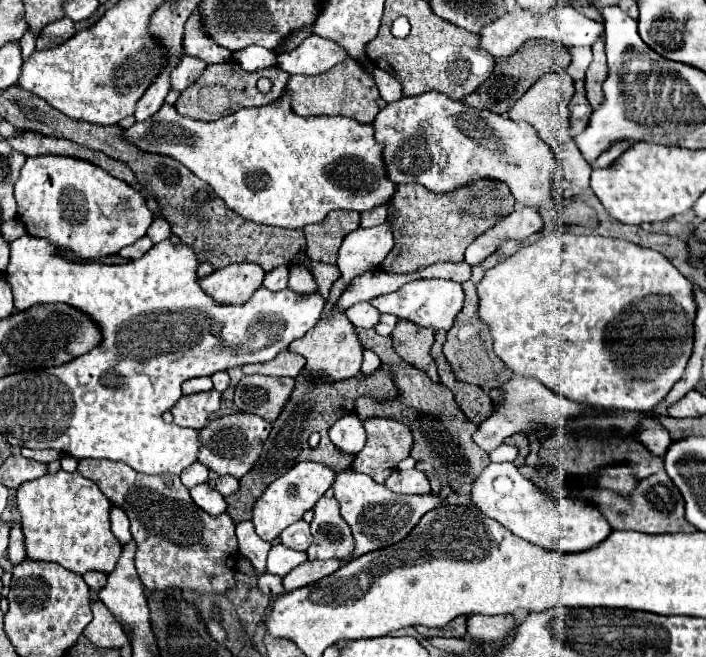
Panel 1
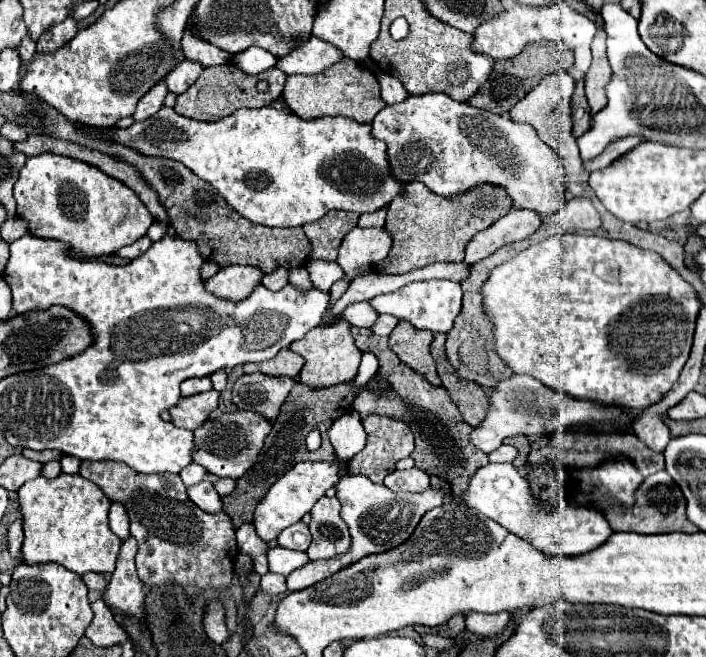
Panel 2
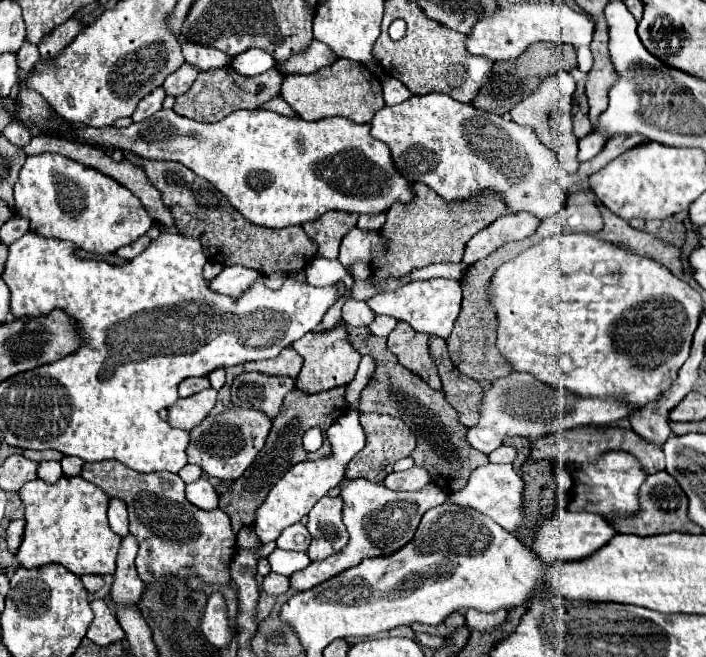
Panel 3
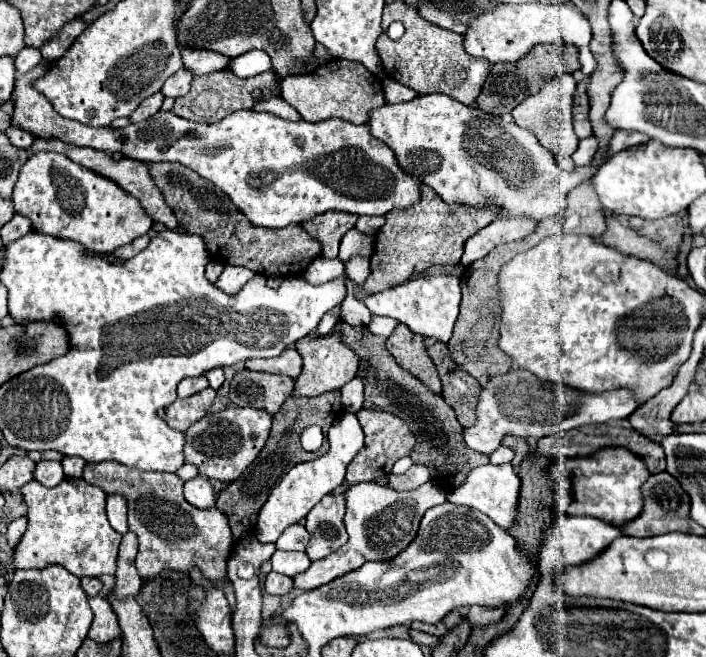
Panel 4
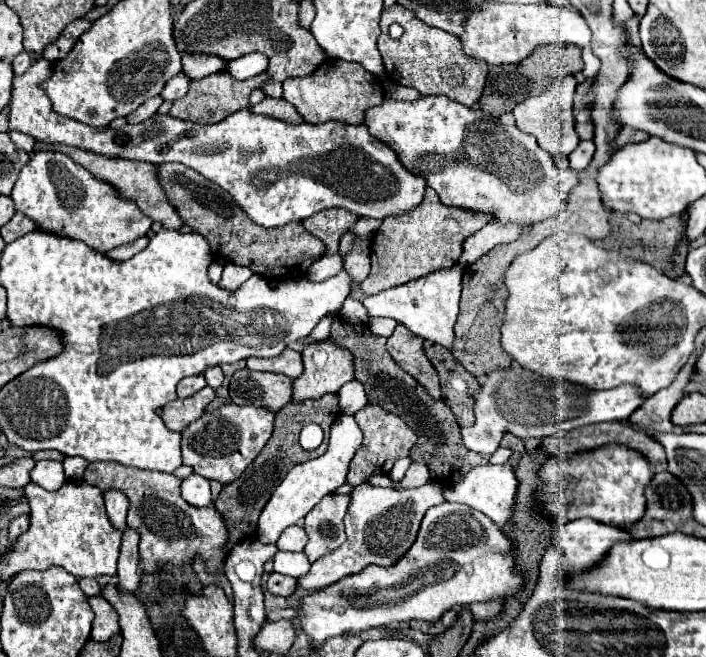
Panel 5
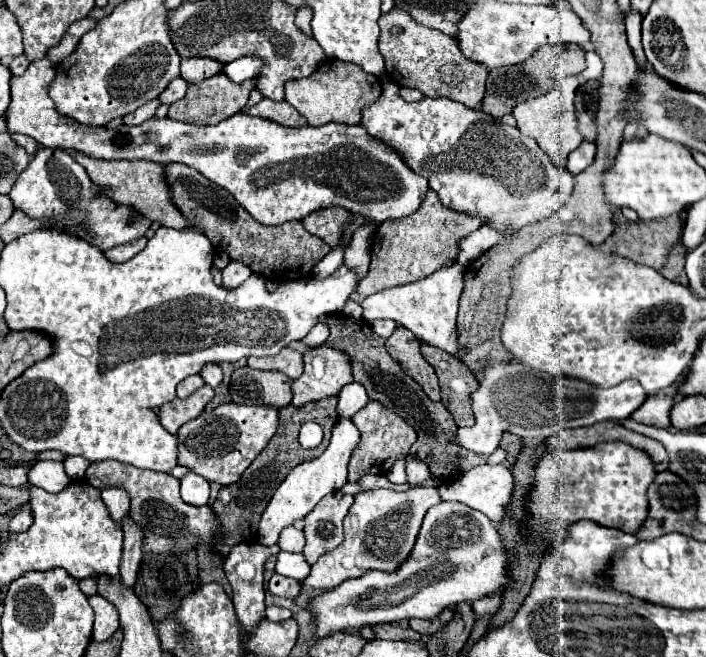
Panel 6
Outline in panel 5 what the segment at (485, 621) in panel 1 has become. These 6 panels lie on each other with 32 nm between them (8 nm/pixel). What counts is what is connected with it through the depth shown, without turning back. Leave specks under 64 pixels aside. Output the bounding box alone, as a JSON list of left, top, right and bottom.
[470,600,502,620]

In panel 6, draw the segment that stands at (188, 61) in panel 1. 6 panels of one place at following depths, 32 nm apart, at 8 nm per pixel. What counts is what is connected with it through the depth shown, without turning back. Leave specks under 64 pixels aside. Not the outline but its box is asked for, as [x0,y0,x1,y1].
[160,78,188,104]

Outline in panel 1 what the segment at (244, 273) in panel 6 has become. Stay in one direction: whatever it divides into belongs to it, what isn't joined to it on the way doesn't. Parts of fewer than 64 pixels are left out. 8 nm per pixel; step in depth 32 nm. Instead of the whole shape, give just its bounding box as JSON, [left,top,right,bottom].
[200,264,264,304]

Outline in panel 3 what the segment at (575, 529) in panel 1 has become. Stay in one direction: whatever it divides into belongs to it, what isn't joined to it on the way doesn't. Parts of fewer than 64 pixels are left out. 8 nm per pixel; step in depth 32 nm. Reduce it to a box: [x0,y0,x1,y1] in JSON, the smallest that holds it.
[449,464,618,566]

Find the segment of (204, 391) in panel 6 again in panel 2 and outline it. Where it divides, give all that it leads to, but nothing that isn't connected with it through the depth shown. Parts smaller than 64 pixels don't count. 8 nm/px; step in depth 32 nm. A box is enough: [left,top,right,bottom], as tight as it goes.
[168,390,218,430]

